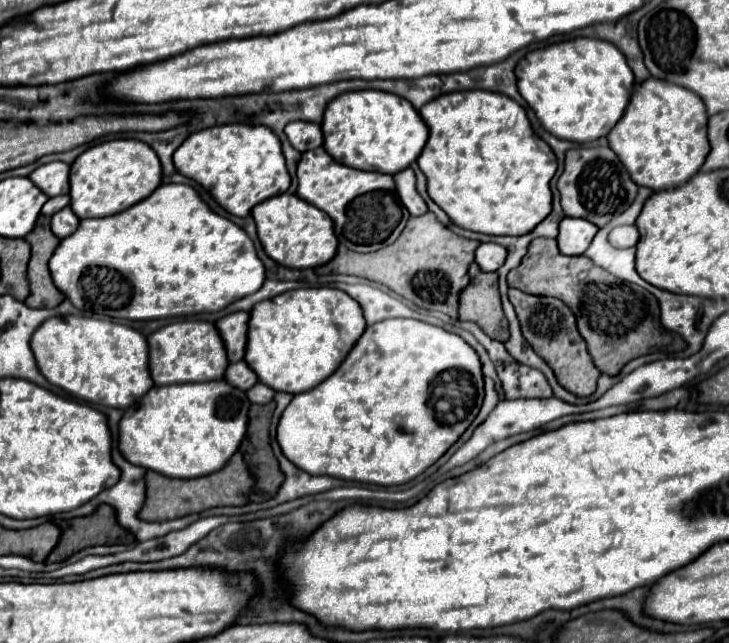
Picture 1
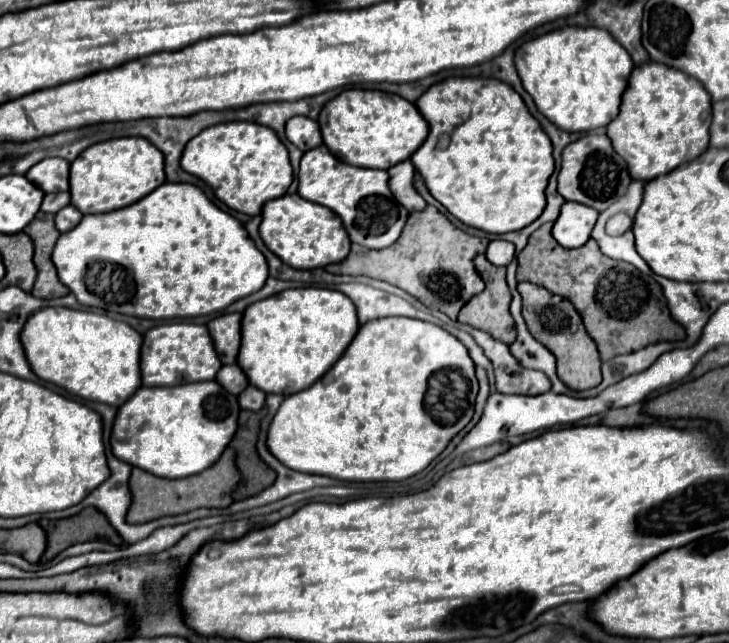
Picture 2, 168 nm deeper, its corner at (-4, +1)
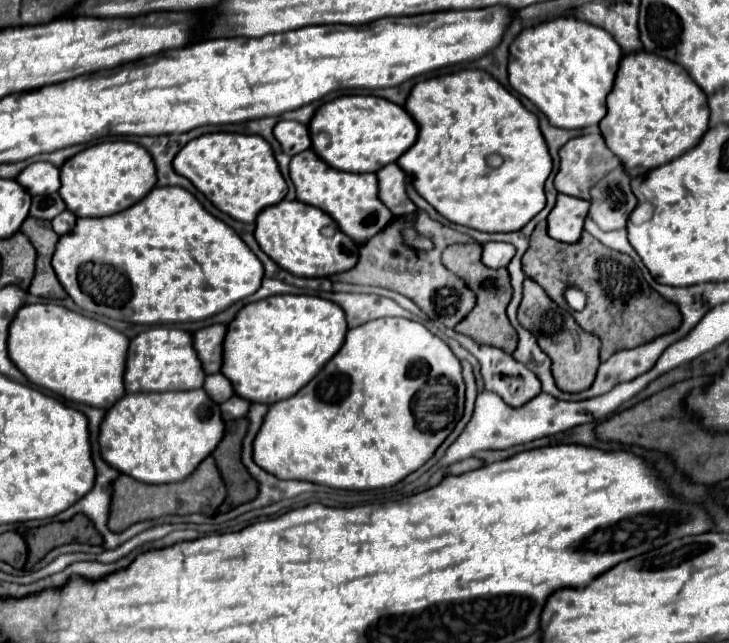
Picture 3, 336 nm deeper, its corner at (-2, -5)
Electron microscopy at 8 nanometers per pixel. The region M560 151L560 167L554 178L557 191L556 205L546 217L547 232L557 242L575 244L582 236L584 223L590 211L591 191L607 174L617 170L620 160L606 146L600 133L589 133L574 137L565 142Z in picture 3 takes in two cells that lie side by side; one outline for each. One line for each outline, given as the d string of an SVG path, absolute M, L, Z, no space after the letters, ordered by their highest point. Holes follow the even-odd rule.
M589 133L574 137L565 142L560 151L560 167L556 178L554 178L554 189L557 193L568 197L580 198L590 201L591 191L600 180L607 177L607 174L617 170L621 165L620 160L606 146L606 142L600 133Z
M557 193L556 205L546 217L547 232L557 242L575 244L582 236L589 201Z

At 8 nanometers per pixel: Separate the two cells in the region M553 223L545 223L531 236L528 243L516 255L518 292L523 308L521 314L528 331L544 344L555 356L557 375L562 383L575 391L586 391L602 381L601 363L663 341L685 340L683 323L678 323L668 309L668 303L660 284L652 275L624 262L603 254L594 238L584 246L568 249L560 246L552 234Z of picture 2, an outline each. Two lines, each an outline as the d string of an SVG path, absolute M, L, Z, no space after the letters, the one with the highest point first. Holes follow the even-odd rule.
M553 223L542 224L516 255L517 281L542 286L548 292L569 300L597 344L601 363L649 344L685 340L683 323L672 318L662 287L652 275L623 260L604 255L592 237L579 248L562 247L553 236L552 227Z
M520 282L517 286L523 302L521 314L528 331L554 354L557 362L557 375L562 383L575 391L586 391L598 386L602 381L600 351L586 331L574 305L565 297L554 295L546 288L531 282Z

